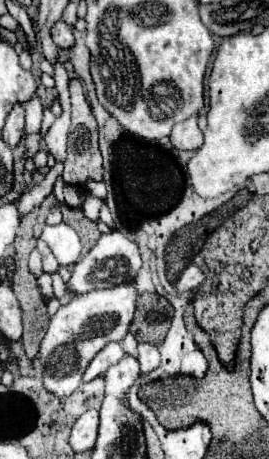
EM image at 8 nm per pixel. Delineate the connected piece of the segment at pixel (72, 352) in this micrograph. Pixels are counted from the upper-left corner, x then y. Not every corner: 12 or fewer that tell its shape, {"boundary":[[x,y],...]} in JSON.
{"boundary":[[134,283],[72,297],[38,351],[44,387],[74,393],[94,355],[126,337]]}

